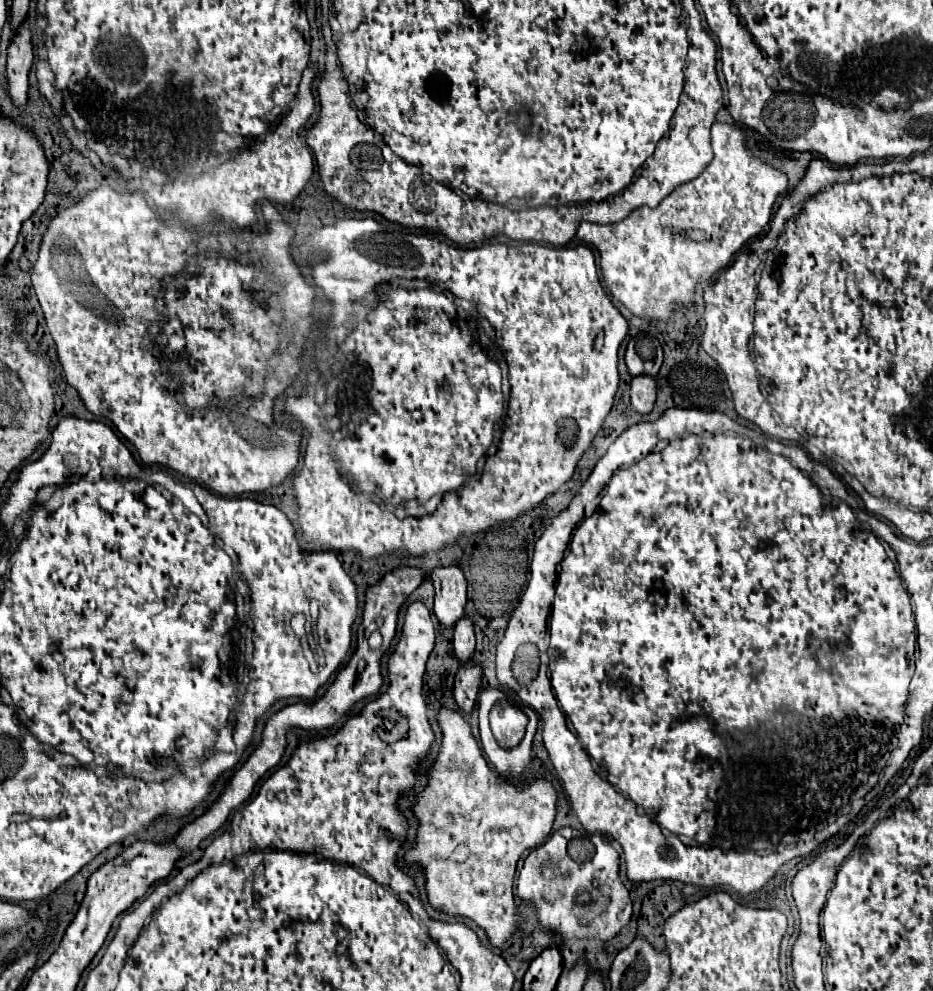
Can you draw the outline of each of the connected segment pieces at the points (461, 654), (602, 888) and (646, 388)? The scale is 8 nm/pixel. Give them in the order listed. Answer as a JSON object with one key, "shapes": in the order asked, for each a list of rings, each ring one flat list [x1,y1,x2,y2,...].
{"shapes":[[[463,616,459,622,455,622,453,628,453,648,455,654,461,662,467,662,473,652,475,652,475,632,473,632,473,622]],[[559,828,541,846,533,848,523,862,519,872,519,898,537,908,541,926,549,934,557,934,561,940,567,938,613,938,631,920,631,898,629,890,619,878,619,852,613,848,611,840,601,834,585,834,573,828]],[[641,374,641,376,633,378,633,382,631,382,631,406,639,414,649,414,653,410,655,396,657,396,655,376]]]}

